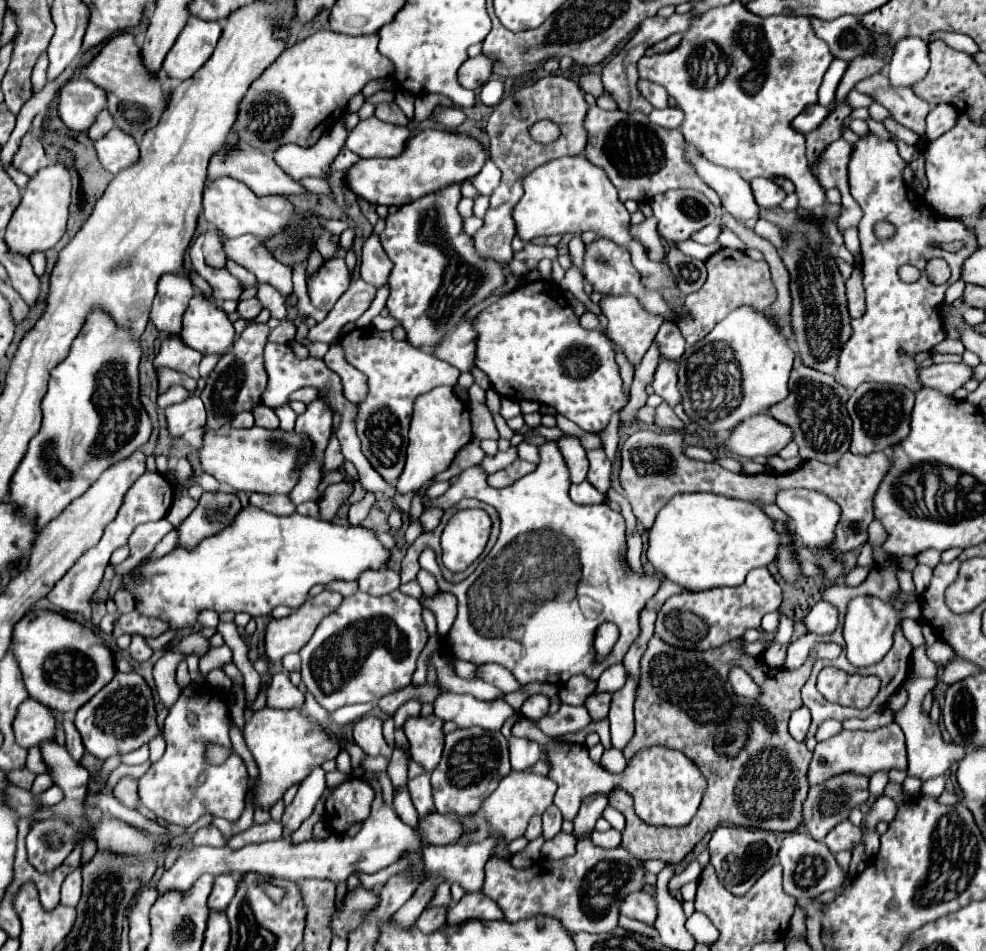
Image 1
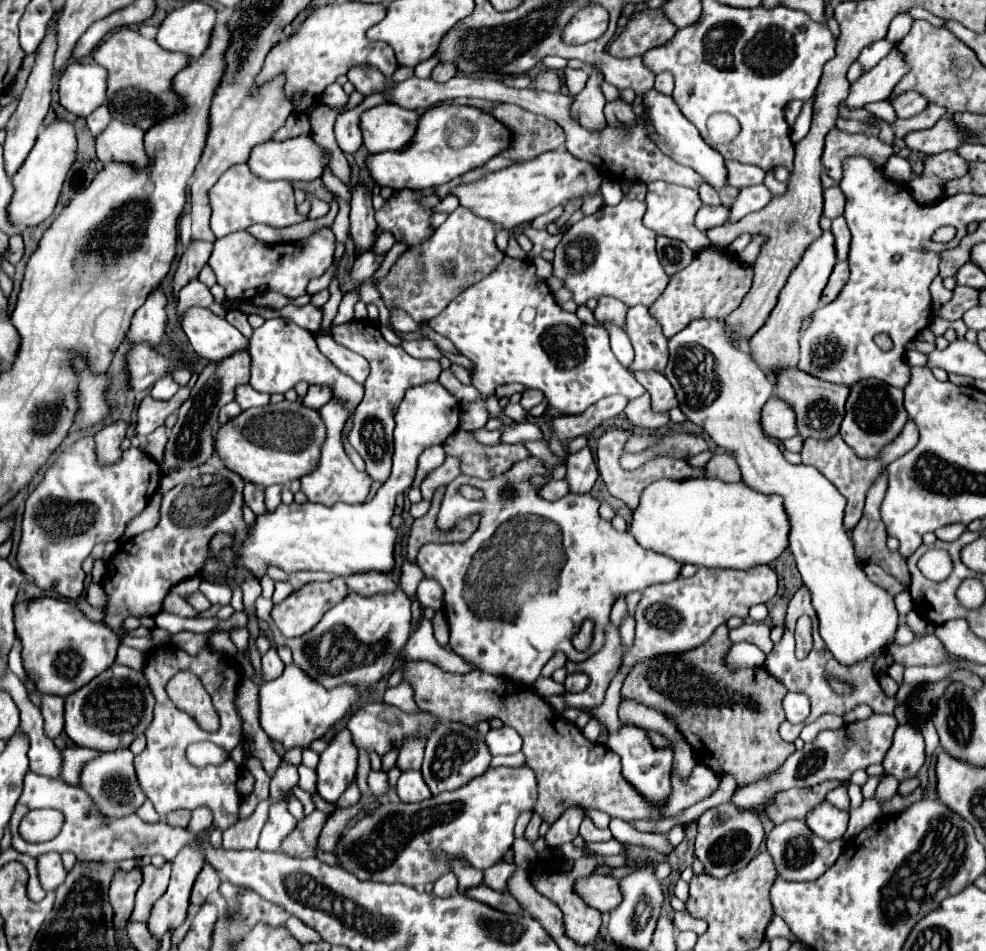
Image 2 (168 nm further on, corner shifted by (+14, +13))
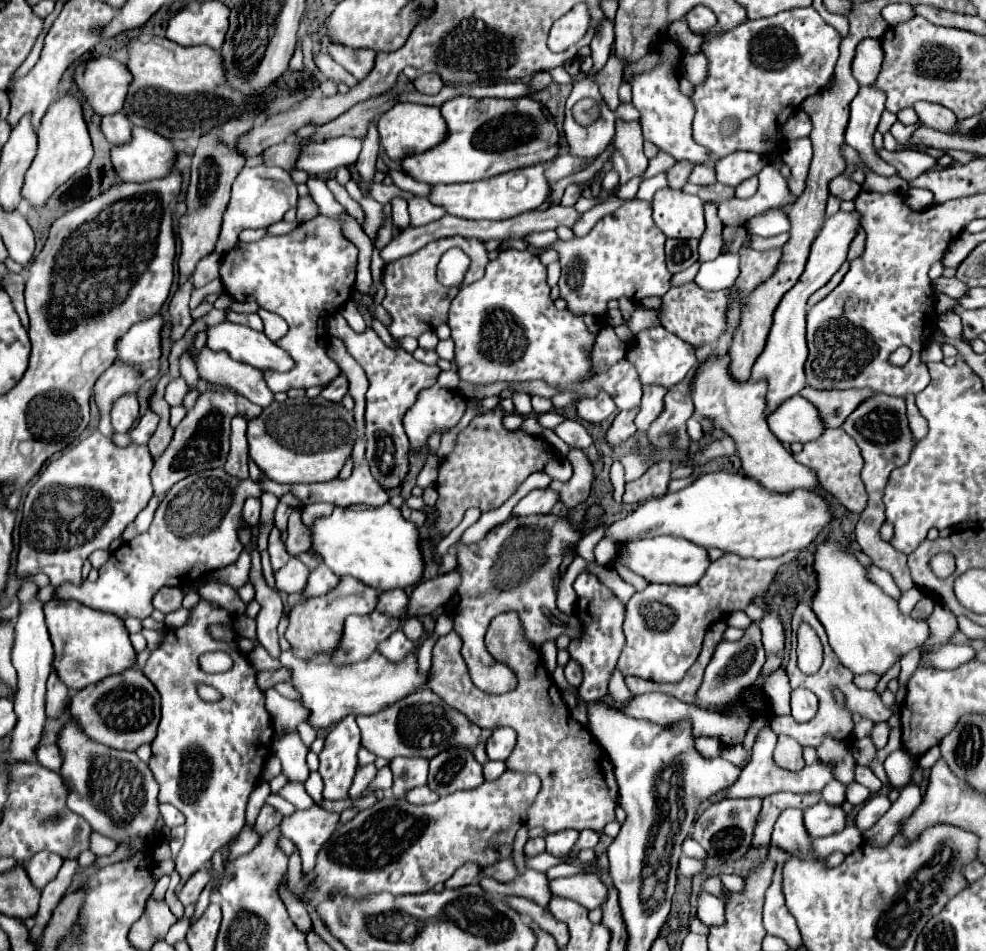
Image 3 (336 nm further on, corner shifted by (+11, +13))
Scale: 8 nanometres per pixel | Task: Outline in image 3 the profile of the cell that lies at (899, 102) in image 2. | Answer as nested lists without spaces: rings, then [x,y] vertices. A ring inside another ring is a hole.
[[[918,101],[914,105],[914,109],[926,127],[942,131],[942,133],[954,133],[956,131],[958,119],[950,113],[950,109],[944,109],[942,105],[936,105],[936,103],[924,103],[924,101]]]

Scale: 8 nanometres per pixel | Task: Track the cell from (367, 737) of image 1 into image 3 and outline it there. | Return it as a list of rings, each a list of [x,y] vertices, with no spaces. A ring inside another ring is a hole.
[[[428,687],[418,689],[416,693],[412,693],[412,697],[406,697],[396,705],[390,705],[388,709],[384,709],[384,713],[358,717],[356,721],[362,731],[362,745],[376,757],[384,757],[390,761],[394,757],[432,759],[450,747],[450,735],[452,735],[452,747],[464,747],[464,749],[474,749],[478,743],[484,743],[492,735],[492,731],[480,729],[466,715],[446,705]]]

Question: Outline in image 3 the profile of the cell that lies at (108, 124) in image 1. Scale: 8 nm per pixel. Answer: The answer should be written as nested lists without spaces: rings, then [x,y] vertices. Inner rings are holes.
[[[124,113],[102,117],[102,133],[112,145],[124,145],[132,139],[132,125]]]

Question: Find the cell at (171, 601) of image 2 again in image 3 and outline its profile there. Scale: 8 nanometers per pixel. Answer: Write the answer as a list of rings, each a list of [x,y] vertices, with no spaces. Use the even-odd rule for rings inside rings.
[[[162,587],[154,595],[154,607],[158,611],[162,611],[162,613],[170,613],[170,611],[182,607],[182,597],[184,597],[182,589],[178,589],[178,587]]]

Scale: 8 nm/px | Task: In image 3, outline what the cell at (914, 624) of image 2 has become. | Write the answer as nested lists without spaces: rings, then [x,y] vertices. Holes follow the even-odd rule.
[[[914,585],[914,587],[908,589],[908,591],[904,591],[902,597],[900,597],[900,611],[902,611],[904,615],[910,615],[912,607],[914,607],[922,597],[924,597],[924,591],[922,591],[918,585]]]

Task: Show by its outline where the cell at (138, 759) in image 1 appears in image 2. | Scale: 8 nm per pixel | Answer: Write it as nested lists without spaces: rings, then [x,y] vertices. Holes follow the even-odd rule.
[[[67,747],[63,749],[63,771],[61,771],[61,779],[65,783],[71,785],[79,785],[79,775],[83,771],[83,767],[95,759],[97,755],[101,755],[101,751],[93,751],[93,749],[85,749],[85,747]]]

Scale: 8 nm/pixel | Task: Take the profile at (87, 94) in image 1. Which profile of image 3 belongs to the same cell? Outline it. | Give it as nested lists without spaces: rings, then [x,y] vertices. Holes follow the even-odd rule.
[[[98,57],[76,67],[76,83],[98,115],[112,115],[124,107],[132,73],[112,57]]]

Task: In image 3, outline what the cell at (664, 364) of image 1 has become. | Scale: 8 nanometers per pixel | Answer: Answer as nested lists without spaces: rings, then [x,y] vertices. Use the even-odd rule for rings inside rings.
[[[648,385],[644,387],[644,397],[642,397],[642,405],[640,411],[636,415],[636,427],[638,431],[648,431],[648,427],[652,425],[652,421],[660,415],[660,409],[664,409],[664,393],[668,389],[660,387],[660,385]]]

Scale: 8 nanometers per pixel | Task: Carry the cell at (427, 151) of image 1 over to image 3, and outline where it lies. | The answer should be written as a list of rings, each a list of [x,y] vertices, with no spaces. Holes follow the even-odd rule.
[[[460,95],[446,101],[440,111],[450,129],[448,139],[428,153],[412,155],[402,161],[404,173],[422,183],[436,185],[480,181],[514,169],[552,161],[558,153],[560,133],[556,121],[548,107],[534,99],[476,99]]]

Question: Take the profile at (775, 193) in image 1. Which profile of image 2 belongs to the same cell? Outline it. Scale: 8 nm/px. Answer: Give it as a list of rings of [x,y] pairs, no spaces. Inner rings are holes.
[[[727,161],[727,183],[743,189],[743,187],[751,187],[757,183],[763,183],[765,179],[765,171],[757,169],[755,165],[741,165],[737,161]]]

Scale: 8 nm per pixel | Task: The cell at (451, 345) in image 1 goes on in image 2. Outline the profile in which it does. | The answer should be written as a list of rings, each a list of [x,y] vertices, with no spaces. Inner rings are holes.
[[[421,337],[421,339],[413,339],[413,341],[403,341],[401,347],[411,357],[417,357],[417,359],[441,359],[443,357],[441,349],[429,337]]]

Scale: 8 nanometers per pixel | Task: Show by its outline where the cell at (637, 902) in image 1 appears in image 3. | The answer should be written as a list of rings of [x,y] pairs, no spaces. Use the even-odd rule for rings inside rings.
[[[576,873],[564,879],[552,879],[548,883],[552,897],[562,897],[580,903],[586,909],[596,909],[608,895],[606,885],[594,873]]]

